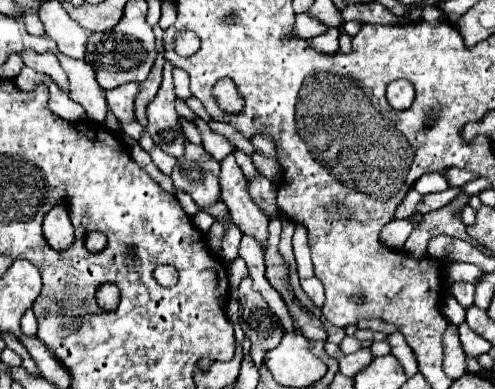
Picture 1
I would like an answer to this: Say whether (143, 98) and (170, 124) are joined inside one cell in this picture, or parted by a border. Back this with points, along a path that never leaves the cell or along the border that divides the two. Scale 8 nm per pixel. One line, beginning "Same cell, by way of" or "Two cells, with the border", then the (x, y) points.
Two cells, with the border (145, 127), (147, 125), (146, 109), (148, 103), (152, 101), (160, 90), (165, 61)

